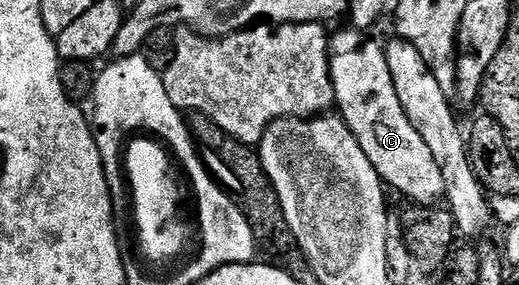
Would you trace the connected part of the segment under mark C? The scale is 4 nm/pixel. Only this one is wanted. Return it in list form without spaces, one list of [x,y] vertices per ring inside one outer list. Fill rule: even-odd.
[[[347,29],[335,33],[329,40],[329,63],[335,89],[338,114],[354,133],[362,153],[374,165],[381,179],[416,205],[436,205],[445,198],[442,169],[430,153],[430,145],[422,141],[418,129],[410,125],[402,101],[398,101],[398,89],[394,89],[394,77],[390,77],[388,52],[372,39],[364,39],[361,32]]]

